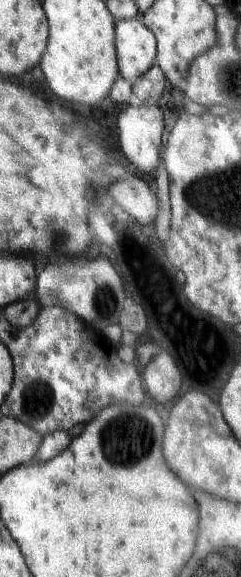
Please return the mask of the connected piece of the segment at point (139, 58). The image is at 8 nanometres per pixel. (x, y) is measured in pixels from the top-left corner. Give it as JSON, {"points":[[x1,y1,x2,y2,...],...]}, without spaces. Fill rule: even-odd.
{"points":[[137,17,116,20,116,50,119,56,120,74,133,82,147,74,155,63,155,38,152,31]]}

